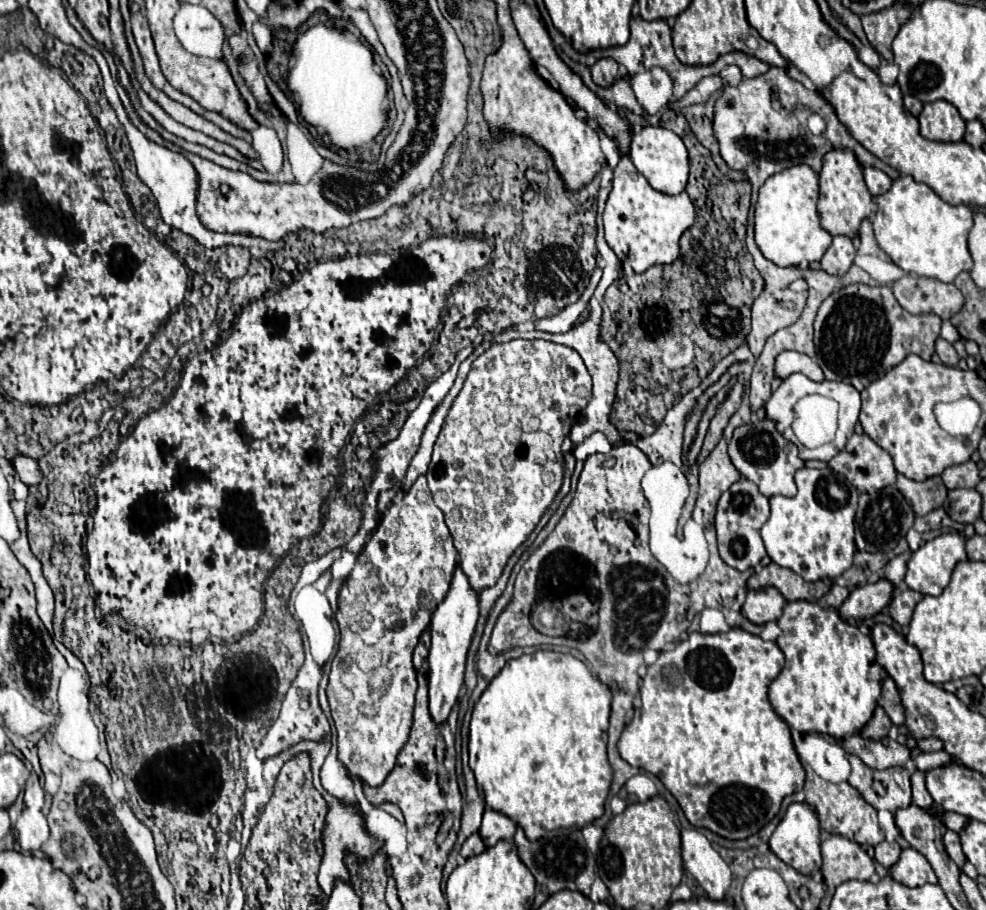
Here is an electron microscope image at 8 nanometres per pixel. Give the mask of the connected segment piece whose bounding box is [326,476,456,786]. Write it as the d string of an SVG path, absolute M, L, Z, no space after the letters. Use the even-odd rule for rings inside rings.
M420 476L406 496L388 506L386 516L380 518L380 528L376 528L362 548L352 574L346 578L338 594L336 620L340 624L340 644L332 660L326 694L338 730L338 758L346 766L348 774L356 774L370 786L380 786L384 782L396 764L400 748L408 740L416 694L412 652L422 632L430 626L434 610L446 598L454 570L456 548L452 536L442 510L432 500L426 476Z

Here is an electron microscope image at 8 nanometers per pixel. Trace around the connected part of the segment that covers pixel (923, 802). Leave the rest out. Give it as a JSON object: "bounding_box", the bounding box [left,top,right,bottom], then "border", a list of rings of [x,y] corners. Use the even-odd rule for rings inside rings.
{"bounding_box":[912,772,934,812],"border":[[[916,772],[916,774],[912,776],[912,800],[914,800],[914,804],[916,804],[918,808],[922,808],[922,810],[926,810],[926,812],[932,812],[932,810],[928,810],[928,808],[934,804],[934,800],[932,800],[932,796],[928,794],[928,790],[926,790],[926,786],[924,786],[924,774],[922,774],[922,772]]]}

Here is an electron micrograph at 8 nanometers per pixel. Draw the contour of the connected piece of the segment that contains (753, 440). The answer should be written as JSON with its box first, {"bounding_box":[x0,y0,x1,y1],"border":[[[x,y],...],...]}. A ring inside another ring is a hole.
{"bounding_box":[728,418,804,498],"border":[[[764,418],[764,424],[742,424],[734,428],[732,440],[728,444],[728,456],[740,476],[754,482],[766,498],[774,494],[796,496],[794,474],[796,470],[804,468],[804,460],[798,456],[798,446],[794,446],[776,430],[776,420]]]}

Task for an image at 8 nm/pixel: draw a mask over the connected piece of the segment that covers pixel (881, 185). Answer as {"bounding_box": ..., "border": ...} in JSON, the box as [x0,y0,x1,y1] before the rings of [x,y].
{"bounding_box":[864,166,892,196],"border":[[[864,166],[864,180],[872,196],[880,196],[892,186],[892,180],[882,170],[872,168],[872,166]]]}

